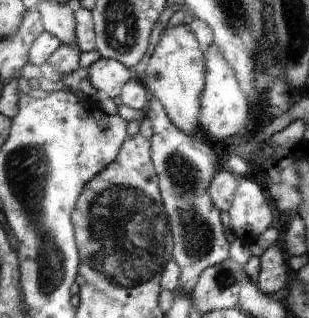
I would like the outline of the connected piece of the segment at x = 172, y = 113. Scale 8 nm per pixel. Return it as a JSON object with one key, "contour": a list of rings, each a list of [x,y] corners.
{"contour":[[[187,24],[165,28],[156,44],[153,54],[147,60],[147,67],[141,78],[149,97],[157,97],[164,105],[172,123],[181,131],[199,130],[201,96],[205,82],[205,60],[196,36]]]}

